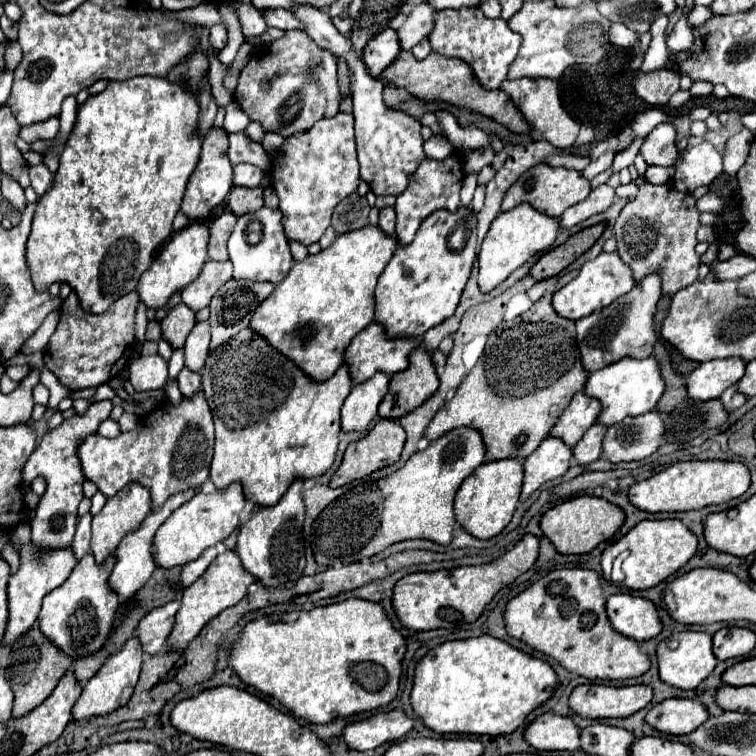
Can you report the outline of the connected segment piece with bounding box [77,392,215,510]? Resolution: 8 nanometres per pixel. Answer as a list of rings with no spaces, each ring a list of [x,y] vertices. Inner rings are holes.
[[[199,392],[193,398],[183,398],[179,406],[161,402],[157,410],[141,416],[131,432],[119,434],[117,438],[91,434],[81,442],[77,454],[85,478],[107,498],[115,496],[129,482],[139,482],[149,488],[151,510],[157,510],[169,496],[205,484],[213,458],[213,442],[213,416],[203,392]]]

